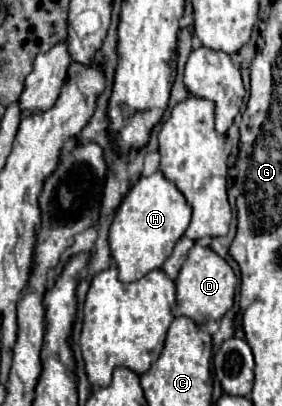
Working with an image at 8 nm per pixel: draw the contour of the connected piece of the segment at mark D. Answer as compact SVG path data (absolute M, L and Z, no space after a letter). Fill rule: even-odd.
M198 242L188 252L188 258L176 278L176 304L172 308L174 316L186 316L196 324L204 324L204 320L222 318L234 304L236 294L236 274L234 270L210 248L202 248Z

